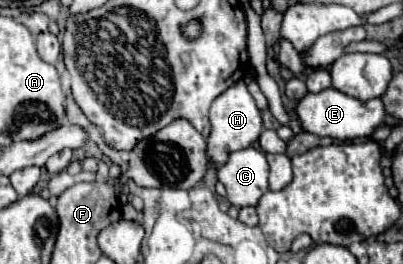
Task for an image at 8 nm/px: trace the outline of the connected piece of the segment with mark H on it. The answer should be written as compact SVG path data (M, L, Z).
M239 80L235 86L227 88L219 98L215 98L209 110L209 118L211 118L211 134L207 138L207 158L215 168L221 168L227 162L231 152L249 148L253 142L257 142L263 130L261 112L253 96L247 92L247 86L243 80Z

